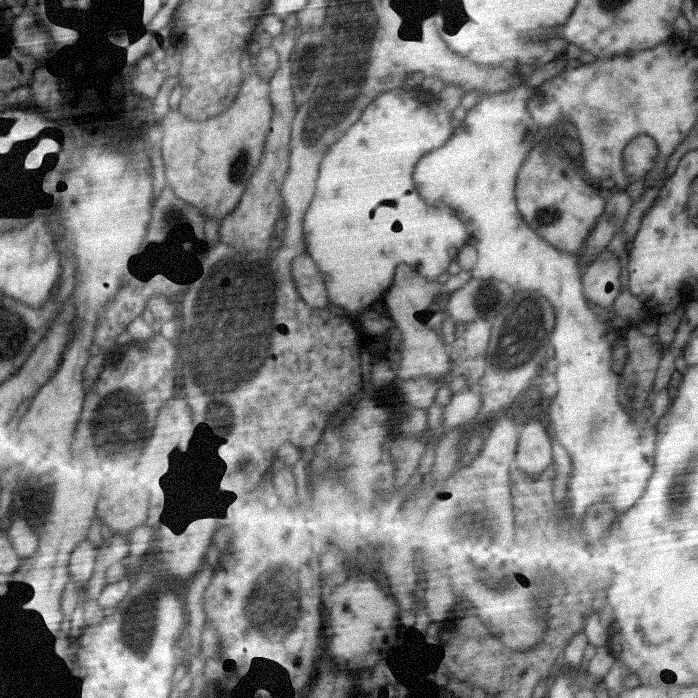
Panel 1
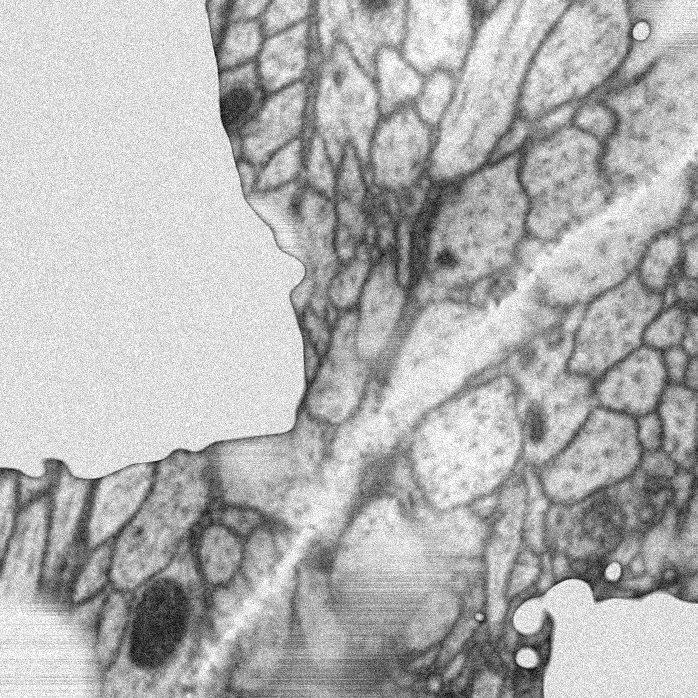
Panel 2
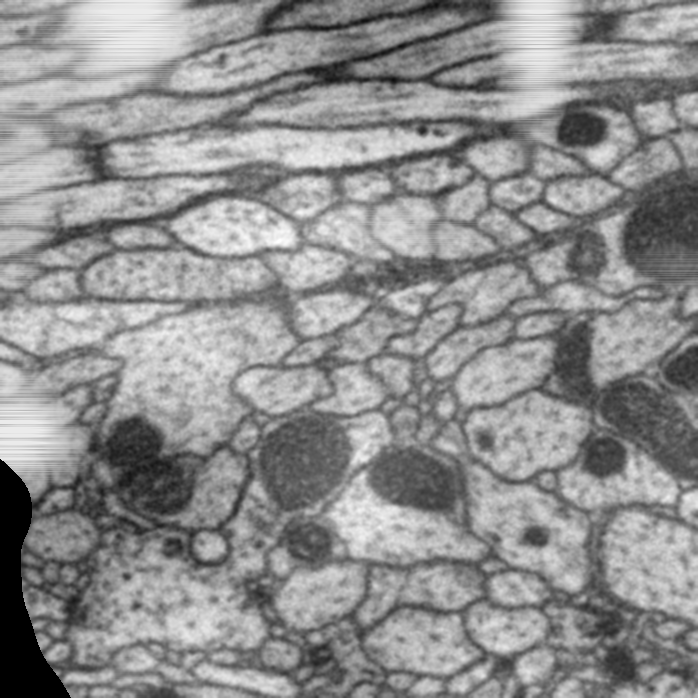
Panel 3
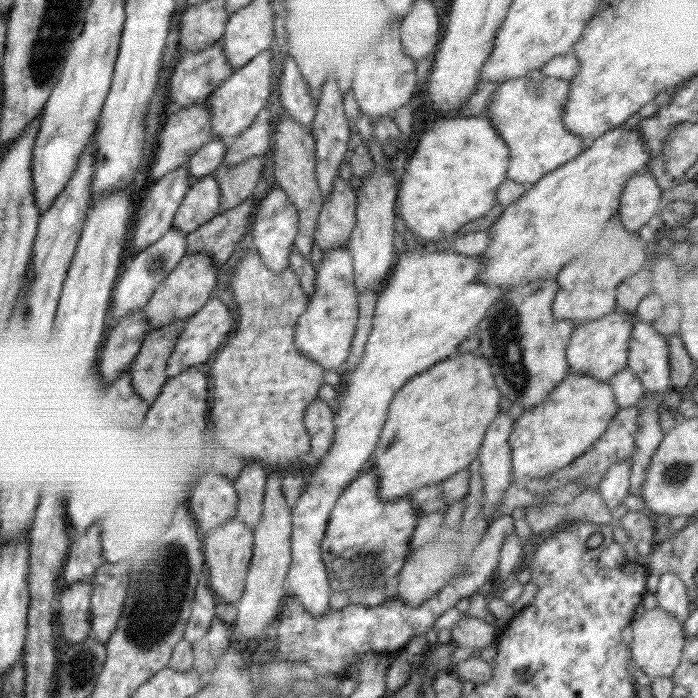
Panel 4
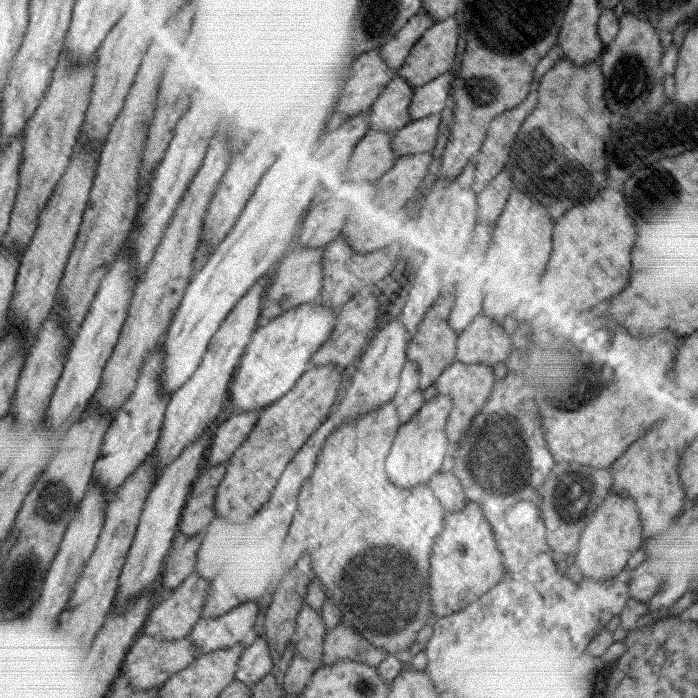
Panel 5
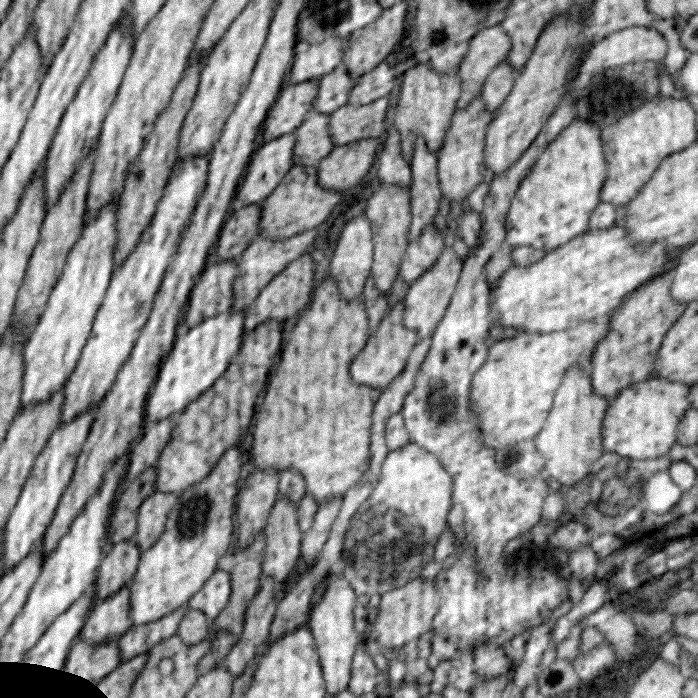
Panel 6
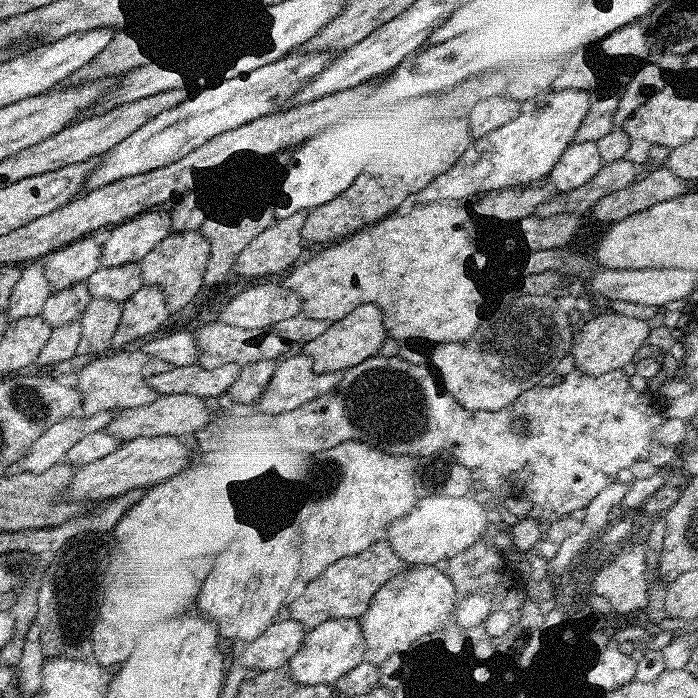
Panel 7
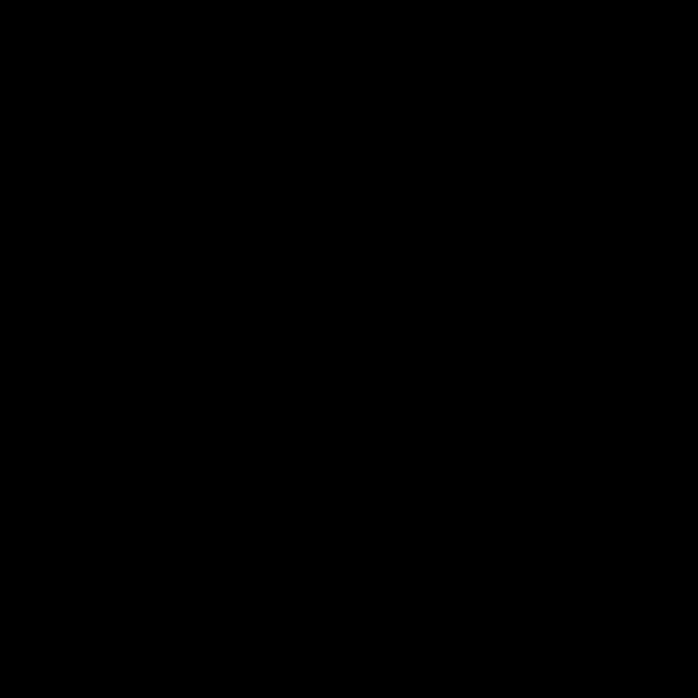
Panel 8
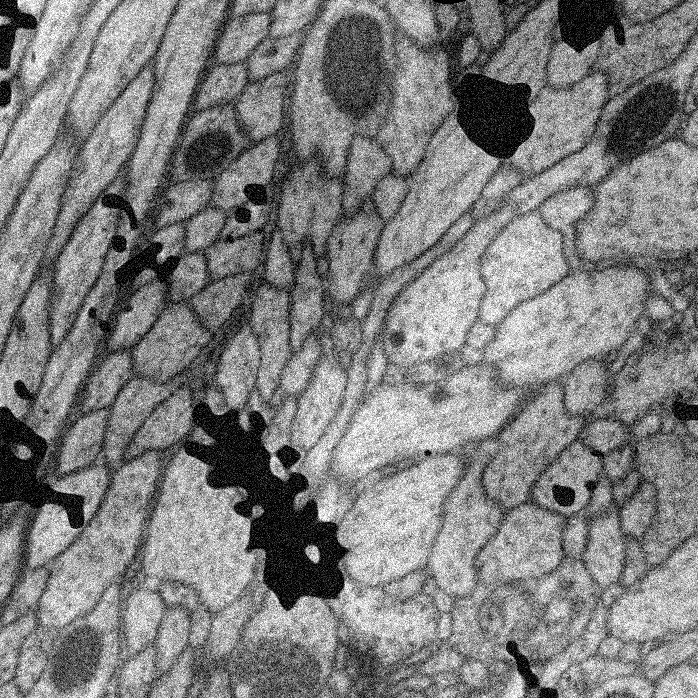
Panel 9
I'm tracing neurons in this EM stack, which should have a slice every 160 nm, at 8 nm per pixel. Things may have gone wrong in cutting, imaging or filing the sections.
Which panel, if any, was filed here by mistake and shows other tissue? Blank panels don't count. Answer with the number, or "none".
1

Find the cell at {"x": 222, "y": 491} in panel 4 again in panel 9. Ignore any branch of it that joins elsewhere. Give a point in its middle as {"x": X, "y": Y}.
{"x": 144, "y": 610}

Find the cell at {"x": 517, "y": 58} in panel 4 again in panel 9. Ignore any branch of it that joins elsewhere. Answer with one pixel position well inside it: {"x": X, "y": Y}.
{"x": 559, "y": 122}

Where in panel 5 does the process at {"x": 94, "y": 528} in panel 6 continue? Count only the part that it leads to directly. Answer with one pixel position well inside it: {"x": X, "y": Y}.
{"x": 192, "y": 409}

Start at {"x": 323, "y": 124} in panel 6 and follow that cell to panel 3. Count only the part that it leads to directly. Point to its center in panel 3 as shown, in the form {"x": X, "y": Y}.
{"x": 462, "y": 204}

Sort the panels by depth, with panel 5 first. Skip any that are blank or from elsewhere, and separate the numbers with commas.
5, 3, 7, 6, 9, 2, 4

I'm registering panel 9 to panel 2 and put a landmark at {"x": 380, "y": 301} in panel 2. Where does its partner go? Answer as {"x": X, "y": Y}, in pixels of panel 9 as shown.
{"x": 321, "y": 367}

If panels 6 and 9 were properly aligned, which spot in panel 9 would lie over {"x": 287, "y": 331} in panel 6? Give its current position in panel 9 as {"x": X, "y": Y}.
{"x": 177, "y": 461}

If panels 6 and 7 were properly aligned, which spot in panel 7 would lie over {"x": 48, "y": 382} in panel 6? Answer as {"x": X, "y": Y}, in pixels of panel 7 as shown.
{"x": 358, "y": 0}

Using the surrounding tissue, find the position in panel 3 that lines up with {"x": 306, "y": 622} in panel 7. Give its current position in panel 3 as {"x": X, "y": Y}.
{"x": 494, "y": 578}

